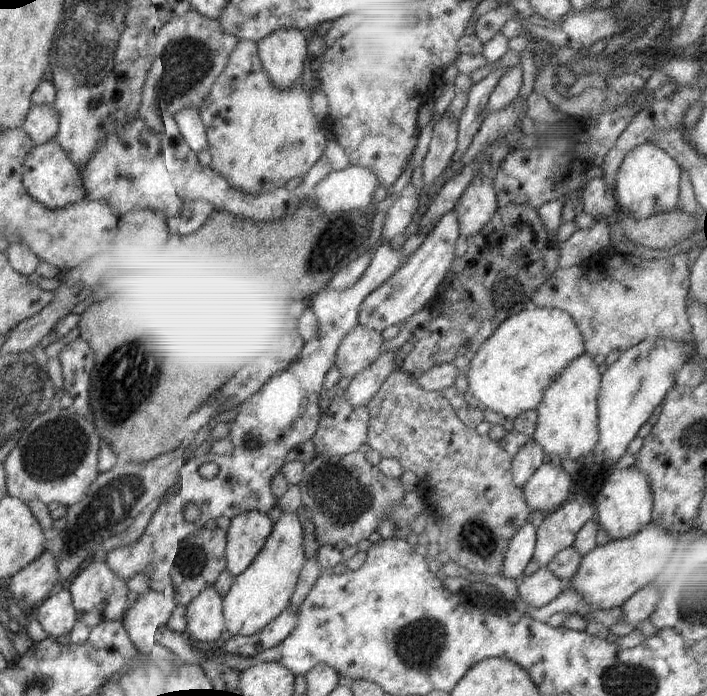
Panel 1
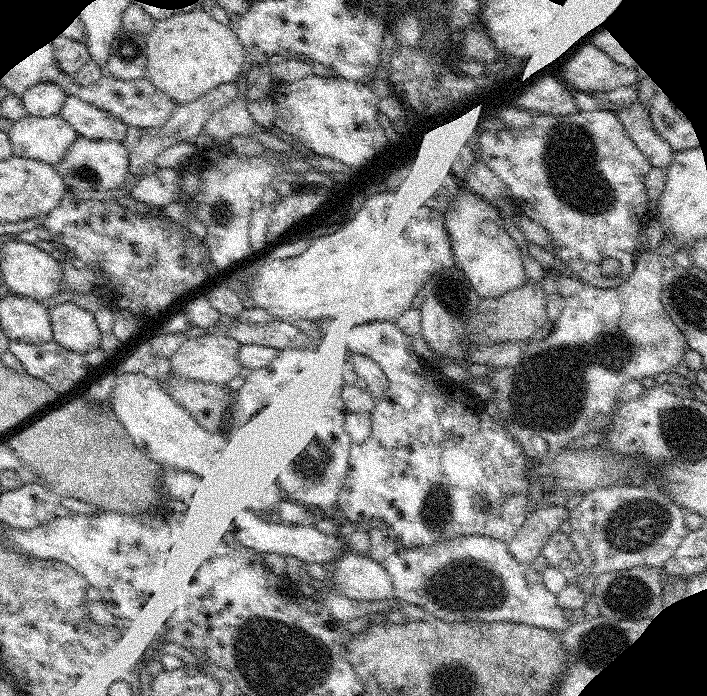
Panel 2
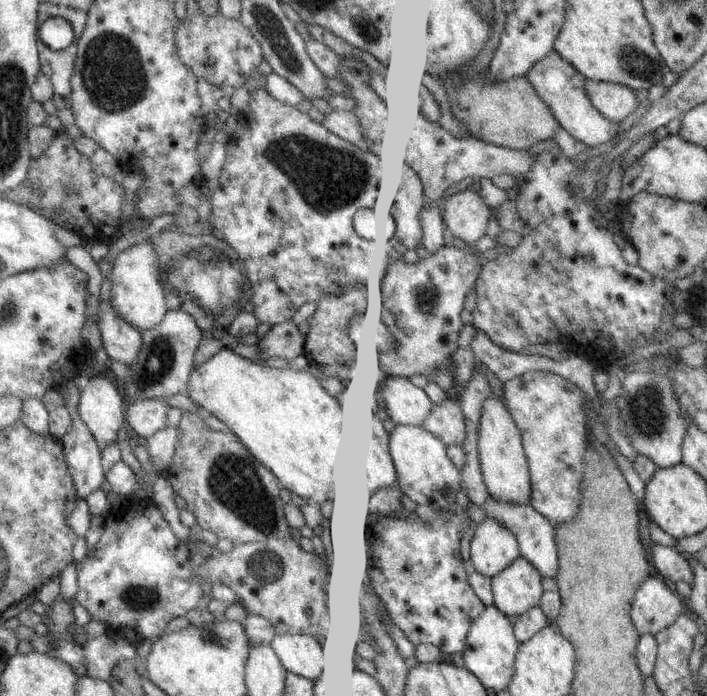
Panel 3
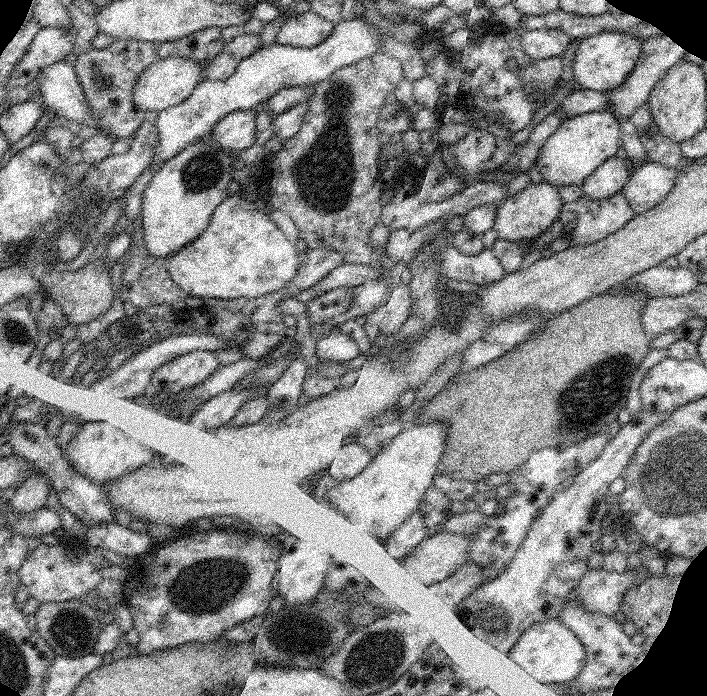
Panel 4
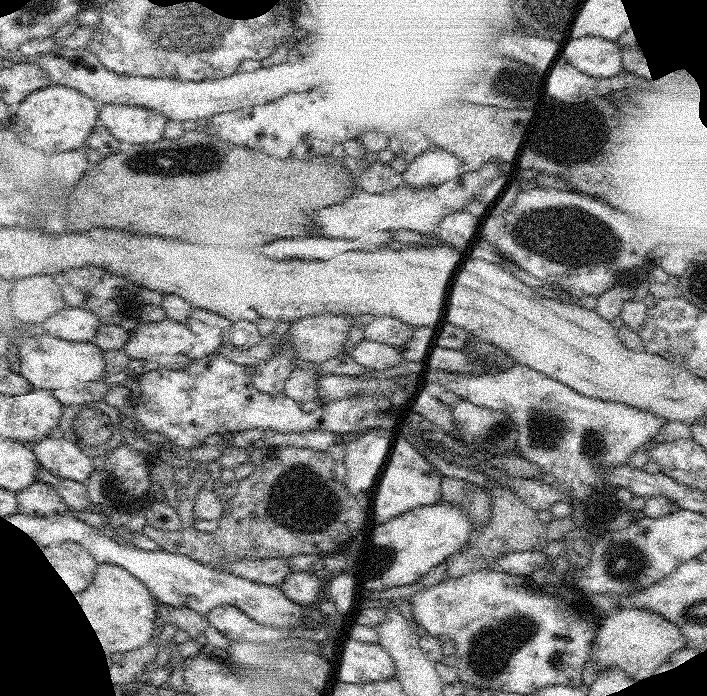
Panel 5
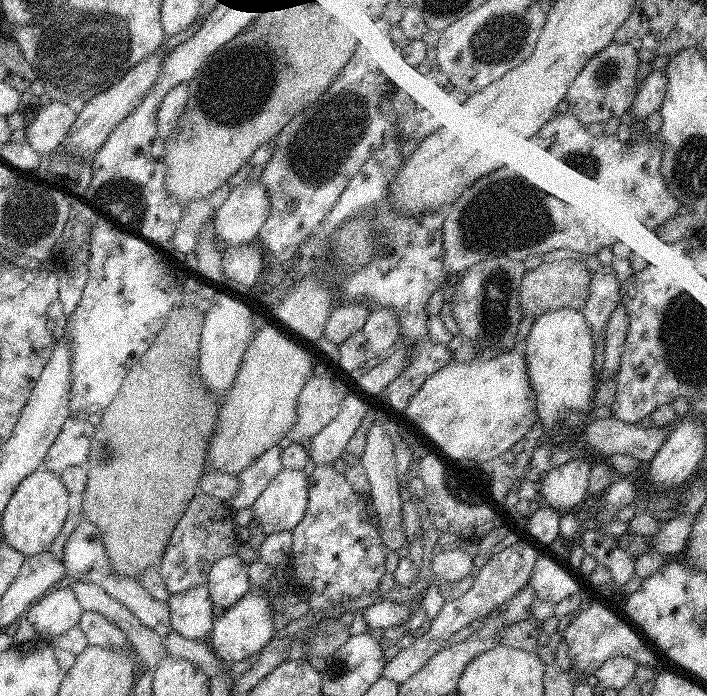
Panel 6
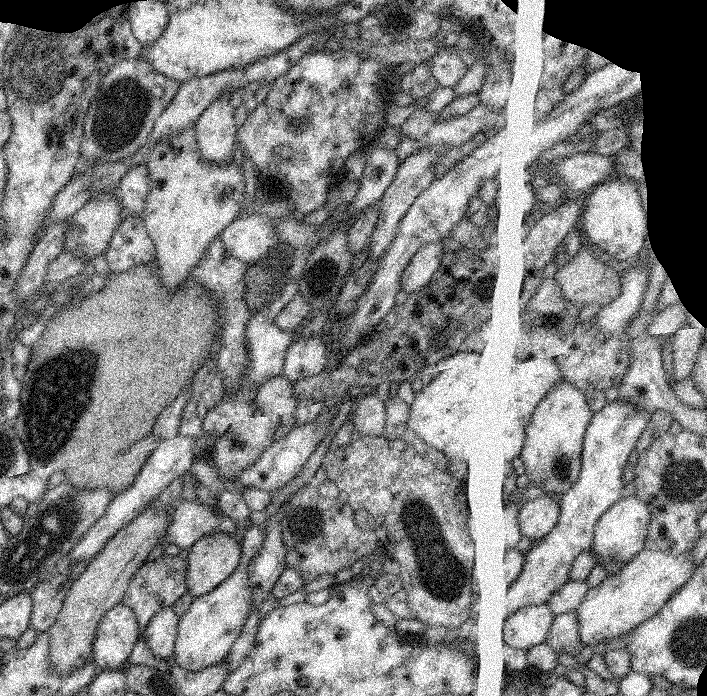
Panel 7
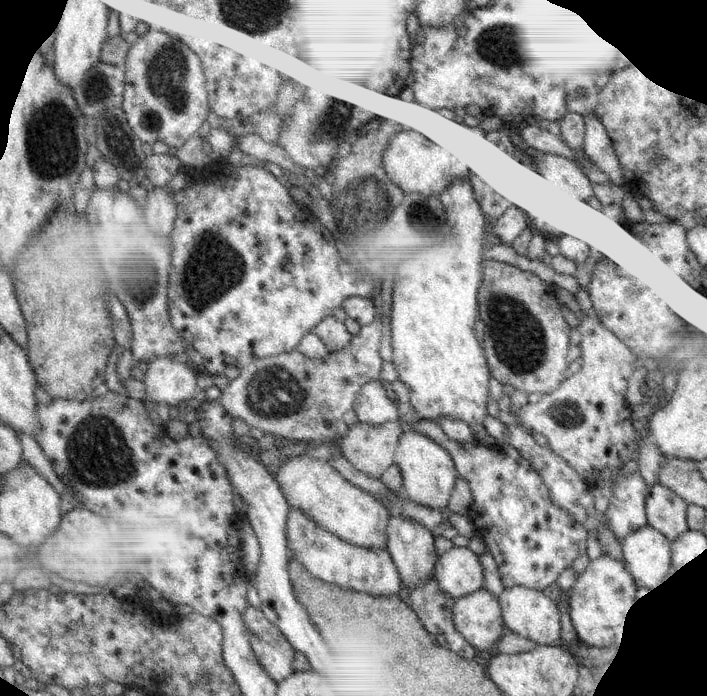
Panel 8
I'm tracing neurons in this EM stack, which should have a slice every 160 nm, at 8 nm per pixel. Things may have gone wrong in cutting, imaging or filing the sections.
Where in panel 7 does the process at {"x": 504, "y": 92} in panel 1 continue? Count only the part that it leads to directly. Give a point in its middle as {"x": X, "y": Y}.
{"x": 415, "y": 173}

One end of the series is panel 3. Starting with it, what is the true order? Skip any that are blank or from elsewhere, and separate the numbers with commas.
3, 8, 2, 6, 5, 4, 7, 1

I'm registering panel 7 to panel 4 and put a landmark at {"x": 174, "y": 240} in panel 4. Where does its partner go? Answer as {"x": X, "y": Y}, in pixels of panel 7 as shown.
{"x": 550, "y": 386}

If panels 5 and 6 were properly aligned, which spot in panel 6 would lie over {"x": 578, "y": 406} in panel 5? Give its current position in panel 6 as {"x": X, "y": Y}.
{"x": 502, "y": 183}

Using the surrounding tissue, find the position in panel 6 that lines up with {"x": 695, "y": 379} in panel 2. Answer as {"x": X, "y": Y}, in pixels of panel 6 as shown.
{"x": 647, "y": 102}

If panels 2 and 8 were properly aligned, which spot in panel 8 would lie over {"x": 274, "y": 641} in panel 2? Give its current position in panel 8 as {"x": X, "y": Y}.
{"x": 113, "y": 459}

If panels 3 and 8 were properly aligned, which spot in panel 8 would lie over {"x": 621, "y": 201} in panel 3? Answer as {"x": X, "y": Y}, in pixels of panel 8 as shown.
{"x": 84, "y": 502}

